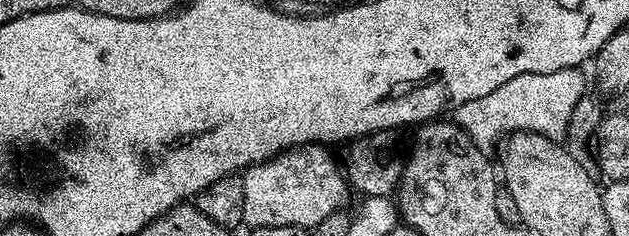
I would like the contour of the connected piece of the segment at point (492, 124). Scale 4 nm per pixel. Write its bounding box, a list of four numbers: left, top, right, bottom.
[453,67,585,153]

